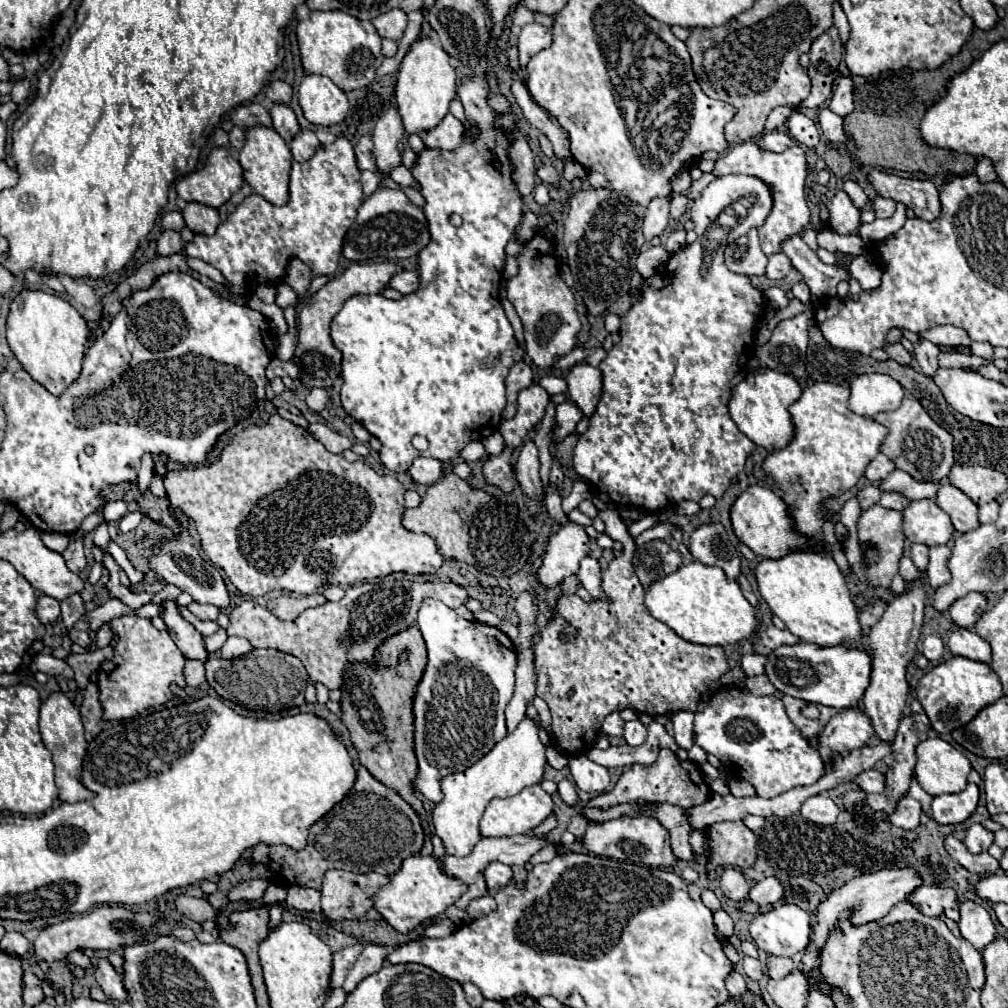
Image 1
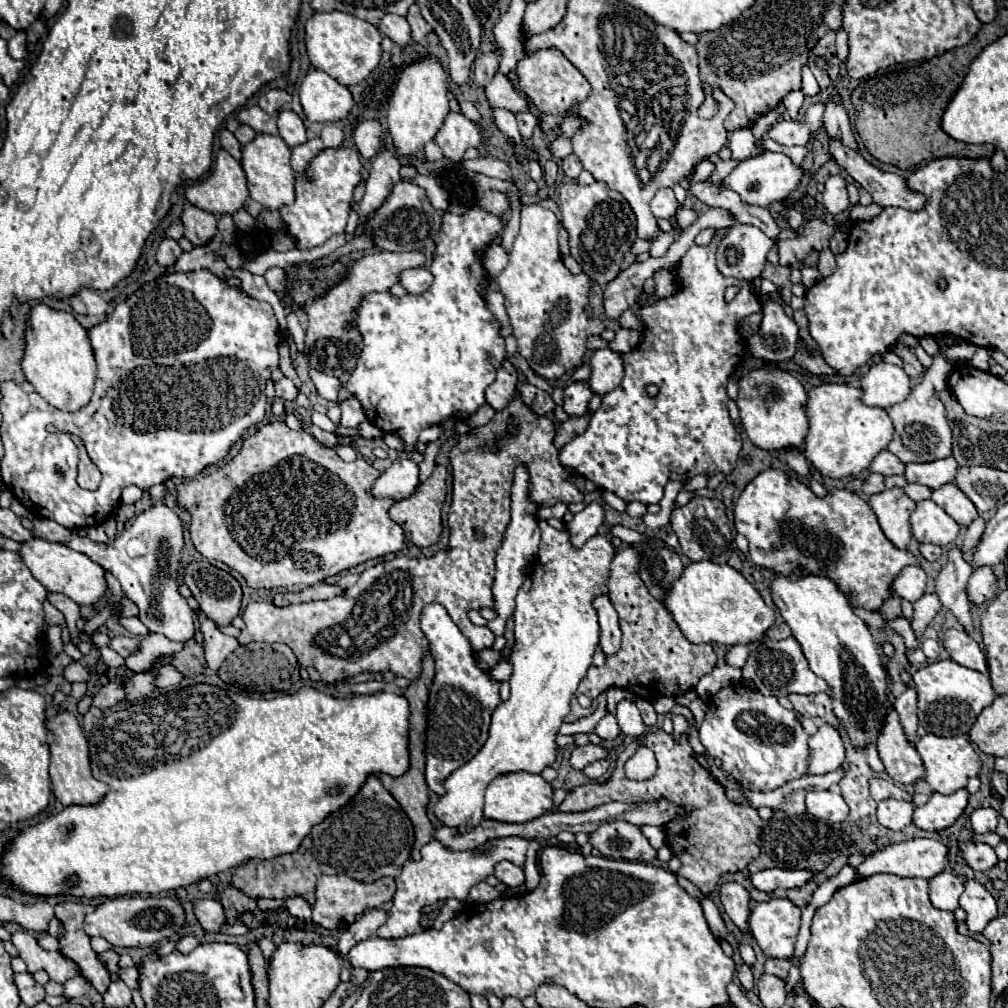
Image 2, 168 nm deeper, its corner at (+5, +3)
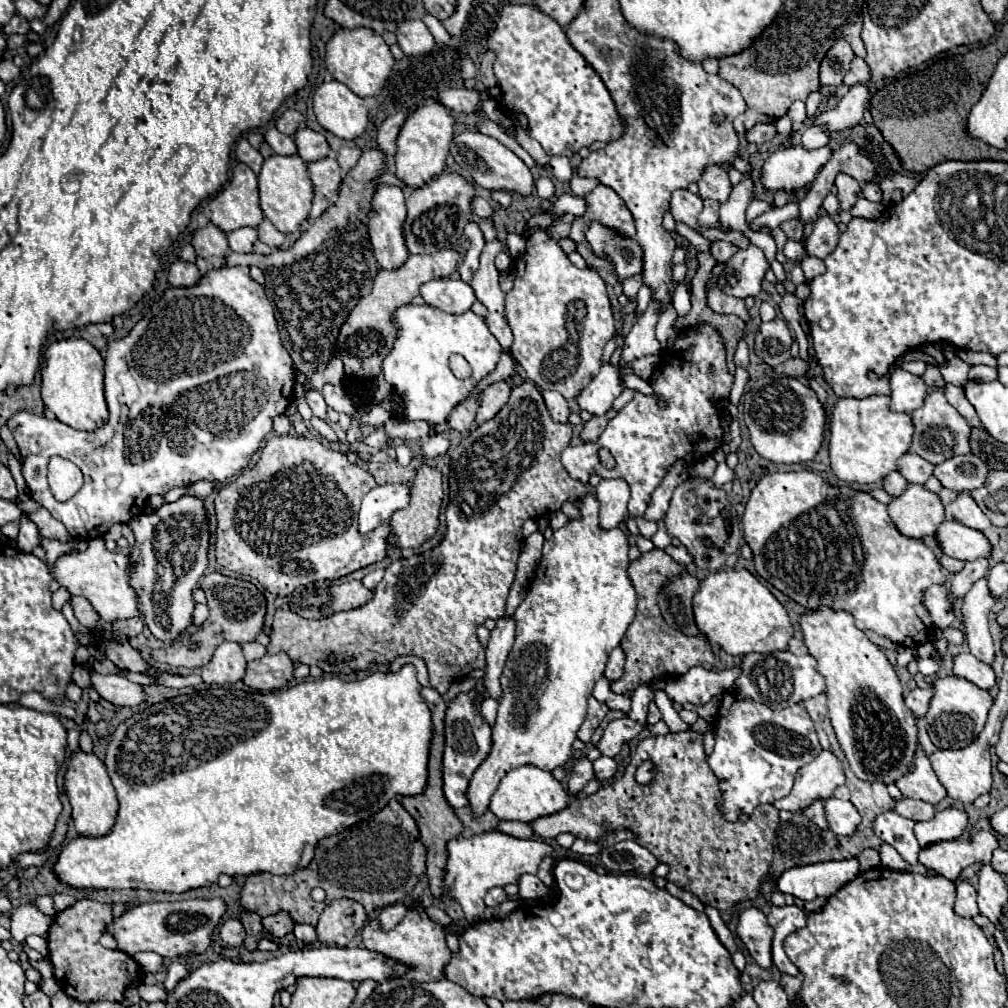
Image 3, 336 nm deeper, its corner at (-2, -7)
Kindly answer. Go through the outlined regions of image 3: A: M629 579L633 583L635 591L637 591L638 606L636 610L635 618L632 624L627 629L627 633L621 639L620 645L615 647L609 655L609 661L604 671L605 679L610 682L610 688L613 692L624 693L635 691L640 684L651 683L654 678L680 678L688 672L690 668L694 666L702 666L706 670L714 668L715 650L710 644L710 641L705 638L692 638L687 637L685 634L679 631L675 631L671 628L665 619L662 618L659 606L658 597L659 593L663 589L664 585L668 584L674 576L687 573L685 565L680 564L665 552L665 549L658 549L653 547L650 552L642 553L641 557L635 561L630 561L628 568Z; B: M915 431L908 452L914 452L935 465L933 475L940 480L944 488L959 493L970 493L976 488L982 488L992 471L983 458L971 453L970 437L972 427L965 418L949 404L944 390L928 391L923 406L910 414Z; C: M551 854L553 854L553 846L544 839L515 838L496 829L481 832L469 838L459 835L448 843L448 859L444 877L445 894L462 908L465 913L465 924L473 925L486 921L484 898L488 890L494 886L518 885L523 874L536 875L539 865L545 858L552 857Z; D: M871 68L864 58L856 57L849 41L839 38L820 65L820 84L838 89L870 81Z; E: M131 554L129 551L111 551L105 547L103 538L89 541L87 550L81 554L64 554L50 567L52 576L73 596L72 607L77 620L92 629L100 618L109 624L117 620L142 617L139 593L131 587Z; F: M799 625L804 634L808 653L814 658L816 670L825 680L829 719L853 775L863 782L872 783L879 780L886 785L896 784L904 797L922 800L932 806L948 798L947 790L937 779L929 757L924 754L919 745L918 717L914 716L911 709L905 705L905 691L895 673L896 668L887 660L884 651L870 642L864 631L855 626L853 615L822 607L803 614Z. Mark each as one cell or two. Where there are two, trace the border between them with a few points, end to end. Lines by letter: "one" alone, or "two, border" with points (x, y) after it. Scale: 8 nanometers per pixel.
A: two, border (620, 644), (625, 657), (623, 673), (618, 679), (610, 683)
B: two, border (970, 453), (953, 455), (935, 465)
C: one
D: two, border (856, 57), (850, 62), (842, 78), (841, 84), (843, 87)
E: two, border (73, 597), (75, 595), (82, 595), (100, 617)
F: two, border (919, 746), (914, 753), (914, 766), (896, 783)

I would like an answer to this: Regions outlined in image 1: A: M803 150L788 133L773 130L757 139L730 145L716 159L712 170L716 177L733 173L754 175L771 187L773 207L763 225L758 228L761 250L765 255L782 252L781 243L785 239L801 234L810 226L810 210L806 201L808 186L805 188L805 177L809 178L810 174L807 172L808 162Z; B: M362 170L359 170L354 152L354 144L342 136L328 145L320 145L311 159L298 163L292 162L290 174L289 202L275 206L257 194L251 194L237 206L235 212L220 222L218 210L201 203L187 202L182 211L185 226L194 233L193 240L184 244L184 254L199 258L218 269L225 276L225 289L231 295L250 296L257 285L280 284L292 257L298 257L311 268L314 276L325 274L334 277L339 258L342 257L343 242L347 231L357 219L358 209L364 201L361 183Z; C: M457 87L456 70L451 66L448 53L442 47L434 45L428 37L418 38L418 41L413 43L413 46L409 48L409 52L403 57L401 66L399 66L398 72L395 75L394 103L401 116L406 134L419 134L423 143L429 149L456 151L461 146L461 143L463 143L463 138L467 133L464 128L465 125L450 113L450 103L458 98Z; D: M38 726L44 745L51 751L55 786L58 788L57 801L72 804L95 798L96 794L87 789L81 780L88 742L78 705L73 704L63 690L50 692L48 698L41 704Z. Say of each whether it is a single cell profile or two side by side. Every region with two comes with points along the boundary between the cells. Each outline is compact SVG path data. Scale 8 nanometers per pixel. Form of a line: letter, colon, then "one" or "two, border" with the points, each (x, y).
A: two, border (757, 139), (756, 143), (761, 148), (774, 152), (781, 152), (795, 144)
B: two, border (220, 222), (216, 226), (216, 230), (210, 235), (194, 234)
C: two, border (449, 111), (433, 128), (424, 130), (419, 134)
D: one

